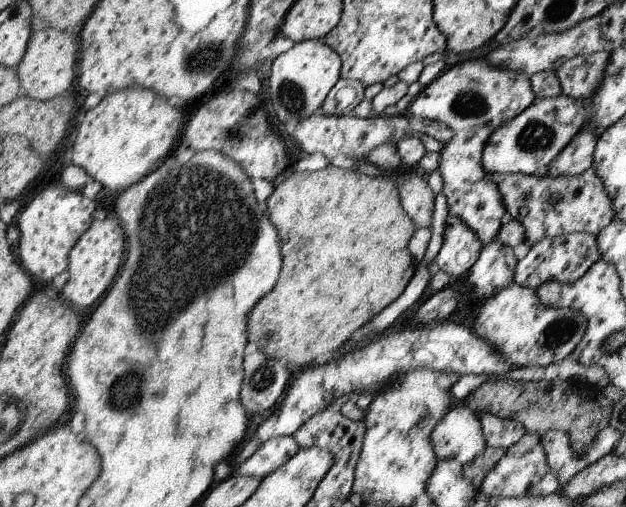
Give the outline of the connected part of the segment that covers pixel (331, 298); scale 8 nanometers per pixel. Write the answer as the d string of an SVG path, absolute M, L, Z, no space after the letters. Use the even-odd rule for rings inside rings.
M329 164L314 172L293 172L289 179L280 179L277 183L277 189L264 206L267 213L271 213L271 221L275 221L275 229L279 229L279 237L283 237L285 269L273 293L269 292L261 299L259 305L255 305L255 313L251 313L251 341L255 341L265 355L296 365L296 371L301 371L337 356L338 349L347 343L351 333L373 320L406 291L417 273L417 262L407 249L416 228L401 207L400 193L389 174L371 177L353 171L353 167L338 168ZM307 271L313 271L315 275L303 277Z

